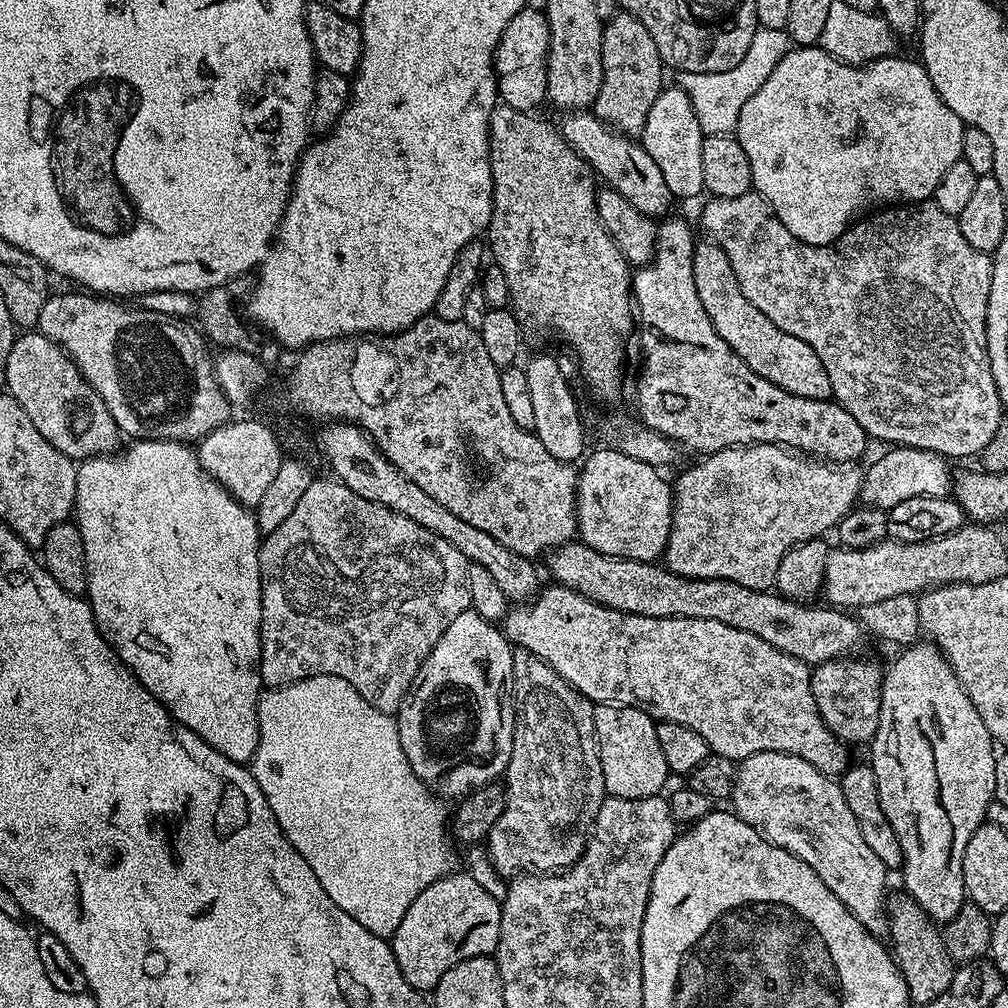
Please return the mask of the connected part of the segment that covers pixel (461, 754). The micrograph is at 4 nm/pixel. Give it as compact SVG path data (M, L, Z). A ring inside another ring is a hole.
M471 610L463 612L458 614L458 618L454 618L454 622L450 622L450 626L446 626L446 634L442 634L442 638L438 638L438 646L434 646L434 650L426 658L426 662L422 662L422 666L410 686L410 690L405 694L404 701L400 704L400 711L395 717L398 734L402 742L402 750L410 762L413 774L431 792L436 793L437 796L441 798L449 798L448 796L463 798L482 786L497 783L507 773L508 763L512 757L512 739L516 729L516 706L514 703L514 692L510 687L512 683L513 651L513 645L508 637L504 635L503 631L493 621L482 618L477 612Z

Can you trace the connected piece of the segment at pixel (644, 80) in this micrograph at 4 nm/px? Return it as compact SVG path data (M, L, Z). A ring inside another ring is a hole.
M620 10L604 24L602 70L602 90L598 90L598 98L592 103L591 111L599 120L625 136L643 137L646 118L650 118L650 106L654 106L654 98L658 98L660 89L666 84L666 65L658 54L658 46L654 46L654 38L650 38L650 30L646 30L646 26L642 26L634 14Z

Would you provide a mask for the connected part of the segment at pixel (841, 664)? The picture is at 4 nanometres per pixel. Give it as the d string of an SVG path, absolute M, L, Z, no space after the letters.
M841 658L811 669L812 693L820 716L828 723L835 736L843 738L849 745L867 745L876 737L878 714L882 698L882 668L868 660Z

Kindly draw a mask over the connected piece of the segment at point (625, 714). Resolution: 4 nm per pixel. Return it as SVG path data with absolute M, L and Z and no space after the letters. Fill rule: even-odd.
M596 704L594 730L596 747L600 749L604 790L608 796L623 800L641 800L661 795L664 783L670 779L666 757L658 743L657 721L640 708L625 708L623 704Z

